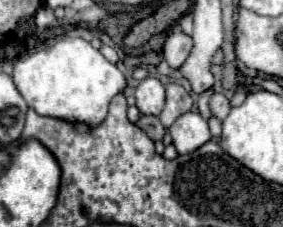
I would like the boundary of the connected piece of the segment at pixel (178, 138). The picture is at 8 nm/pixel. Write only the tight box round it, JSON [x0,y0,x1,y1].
[168,111,212,155]

